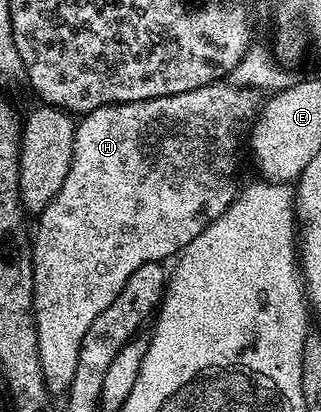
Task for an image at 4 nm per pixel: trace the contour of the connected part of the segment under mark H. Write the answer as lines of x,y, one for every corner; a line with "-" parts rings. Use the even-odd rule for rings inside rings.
229,82
209,84
203,88
197,88
184,94
175,96
161,96
142,102
131,104
106,104
85,113
77,121
74,130
74,149
72,150
72,162
68,166
68,178
64,178
64,186
56,198
37,217
38,229
32,232
32,251
34,253
34,325
38,335
38,353
40,354
40,366
44,374
46,389
51,394
69,393
70,383
76,374
76,362
80,358
80,350
84,342
84,334
88,334
88,315
86,316
86,300
94,296
97,288
110,288
106,292
107,301
114,300
120,290
124,290
124,282
132,278
140,266
148,262
166,262
177,257
182,249
201,234
211,217
219,216
226,207
233,202
234,197
240,191
238,184
238,139
245,137
248,125
260,111
259,93
253,88
234,88
-
66,248
70,251
70,280
66,280

